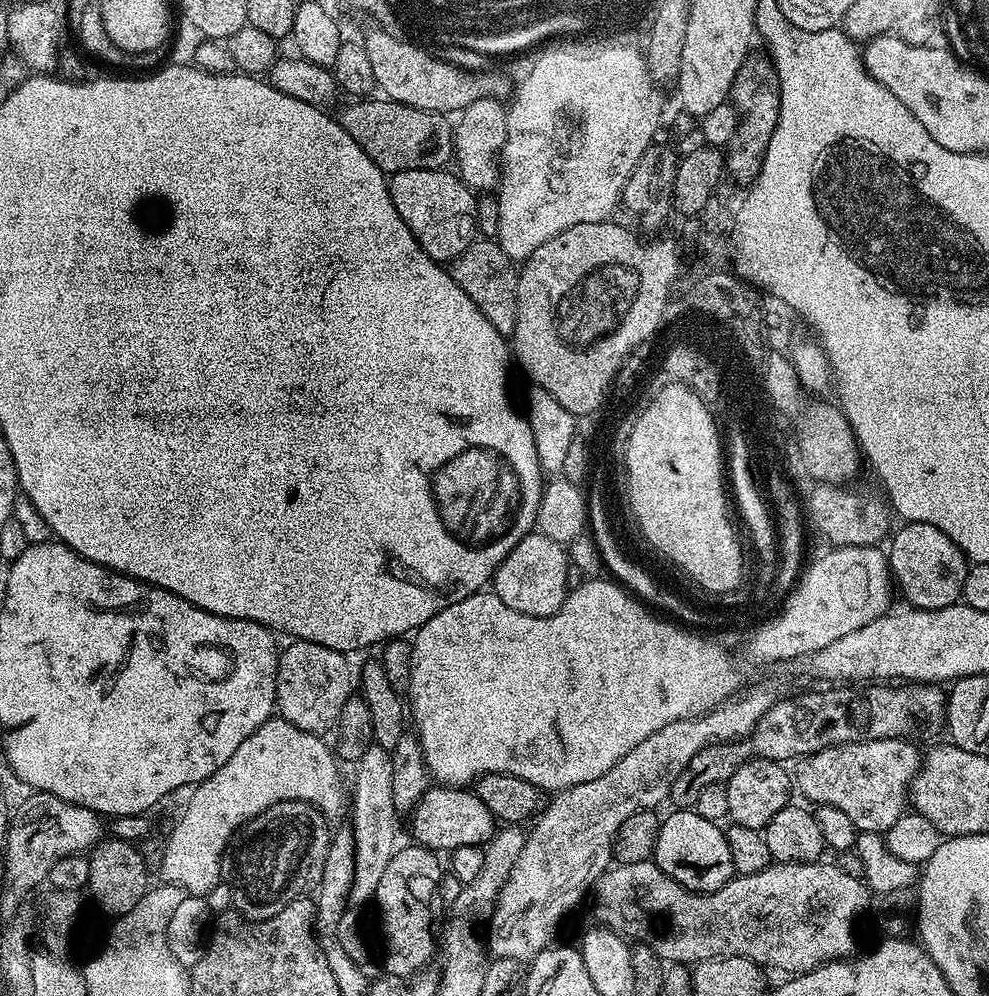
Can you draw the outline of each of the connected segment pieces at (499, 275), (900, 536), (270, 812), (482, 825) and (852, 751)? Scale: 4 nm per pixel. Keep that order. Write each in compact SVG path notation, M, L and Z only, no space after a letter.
M477 238L461 256L450 262L452 280L470 294L470 298L490 318L494 330L498 330L506 338L511 337L516 321L516 298L518 296L517 265L505 254L492 238Z
M904 522L899 526L900 529L897 527L891 533L892 545L886 548L886 555L895 587L899 595L900 592L904 595L905 605L938 610L957 603L970 569L964 551L953 540L946 538L938 526L930 526L926 522Z
M297 800L270 806L265 812L249 820L232 837L222 865L222 880L225 885L228 883L228 892L232 895L231 907L245 920L265 920L274 918L278 910L286 910L290 902L315 893L322 878L323 863L326 862L332 835L329 821L325 820L324 815L313 804Z
M429 787L416 804L416 809L410 813L410 820L411 839L421 848L430 848L437 854L448 854L452 849L462 846L484 846L498 831L498 821L490 814L486 802L482 802L482 798L478 798L475 791L465 790L463 787Z
M874 739L874 740L860 740L860 741L852 741L850 743L840 742L838 745L832 745L829 748L824 748L822 751L816 752L814 755L809 756L805 759L804 764L806 766L802 767L799 774L796 774L796 784L797 787L800 788L803 794L814 800L815 805L832 805L836 809L842 810L844 814L848 818L850 818L850 822L855 825L857 831L860 832L878 832L883 833L888 830L888 828L898 820L898 818L902 815L905 815L908 801L910 798L910 787L913 778L917 774L917 770L920 768L920 761L922 759L922 752L921 749L917 749L913 744L913 741L902 740L902 739Z

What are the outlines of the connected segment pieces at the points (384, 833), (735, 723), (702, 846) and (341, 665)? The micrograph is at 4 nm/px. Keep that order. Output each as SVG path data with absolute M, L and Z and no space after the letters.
M372 743L362 754L361 758L353 765L354 776L352 788L350 784L350 812L352 808L352 821L350 827L354 836L354 886L348 895L353 905L364 904L375 897L378 890L378 881L382 879L383 871L387 863L393 857L398 847L396 841L396 826L398 824L398 813L393 802L393 762L389 749L381 747L380 744Z
M764 688L758 689L757 692L746 692L743 693L744 700L733 698L727 704L719 704L712 712L662 726L662 730L650 734L646 742L638 742L638 746L634 746L634 750L630 750L626 758L614 762L614 766L610 766L606 774L593 778L590 782L570 786L549 799L552 801L549 802L548 809L546 804L543 811L535 817L531 825L532 832L530 830L527 833L521 856L514 862L513 869L502 886L499 901L492 912L492 919L487 921L486 948L489 953L492 951L493 957L530 962L543 948L549 947L555 941L552 939L555 938L560 923L583 900L585 903L598 877L608 871L613 863L612 845L616 843L616 832L622 826L622 822L626 822L630 814L663 805L671 797L678 774L682 774L682 770L690 766L690 758L694 758L698 750L702 750L707 744L726 744L730 740L743 740L752 733L758 718L762 718L762 714L766 714L766 710L770 710L774 703L773 693L768 693Z
M672 810L668 816L660 821L658 830L658 842L654 853L654 863L665 872L674 882L678 882L684 888L689 888L691 892L713 892L734 875L734 862L730 858L730 846L725 829L715 820L702 818L694 810Z
M294 640L285 651L281 651L280 660L276 670L276 710L284 719L307 733L323 735L331 731L337 722L344 702L354 690L354 676L350 674L350 668L346 662L347 657L329 647L320 646L309 640Z

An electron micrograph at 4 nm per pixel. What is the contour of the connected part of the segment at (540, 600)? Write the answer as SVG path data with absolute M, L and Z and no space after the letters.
M533 530L523 536L506 554L506 558L498 567L490 581L491 591L495 592L510 610L518 610L531 616L552 616L564 604L570 591L568 586L569 553L558 542L543 536L540 531Z

